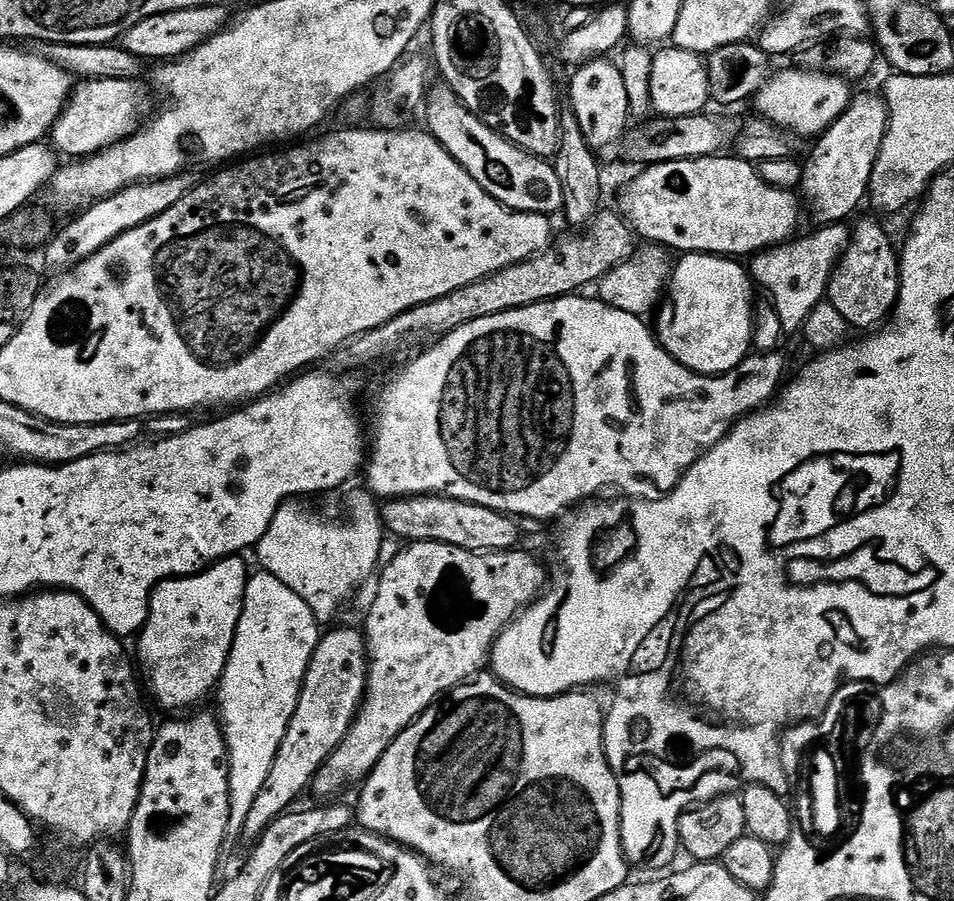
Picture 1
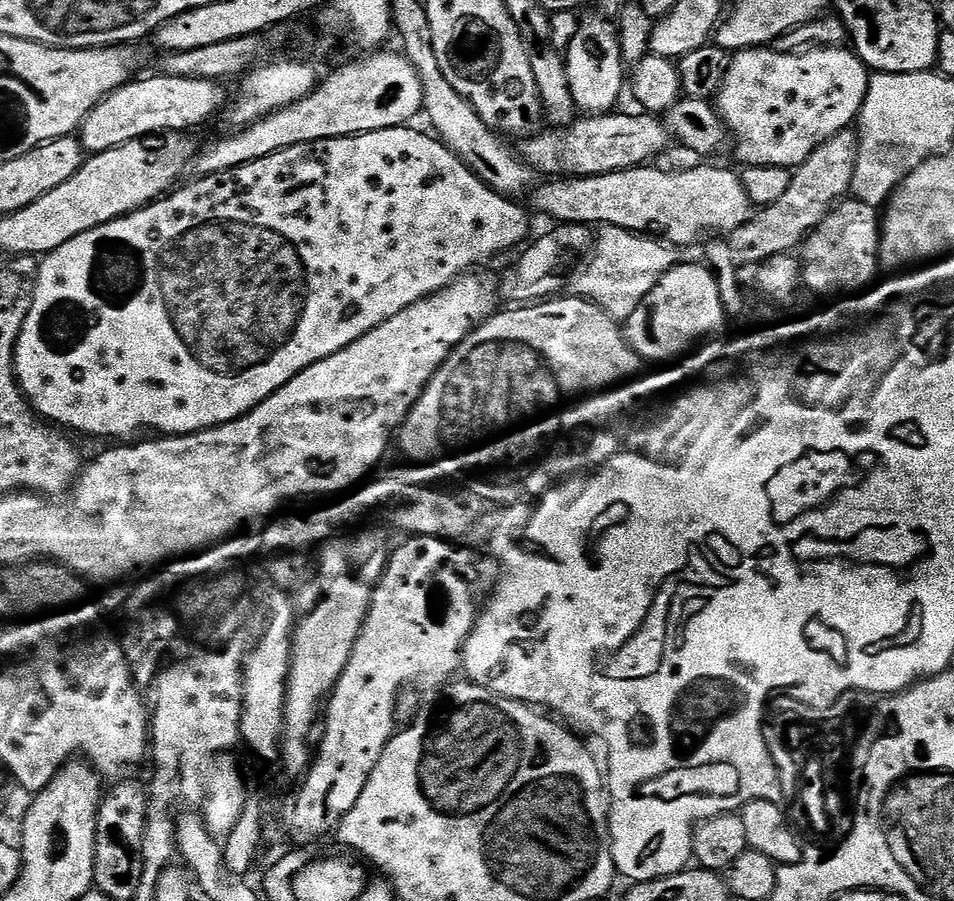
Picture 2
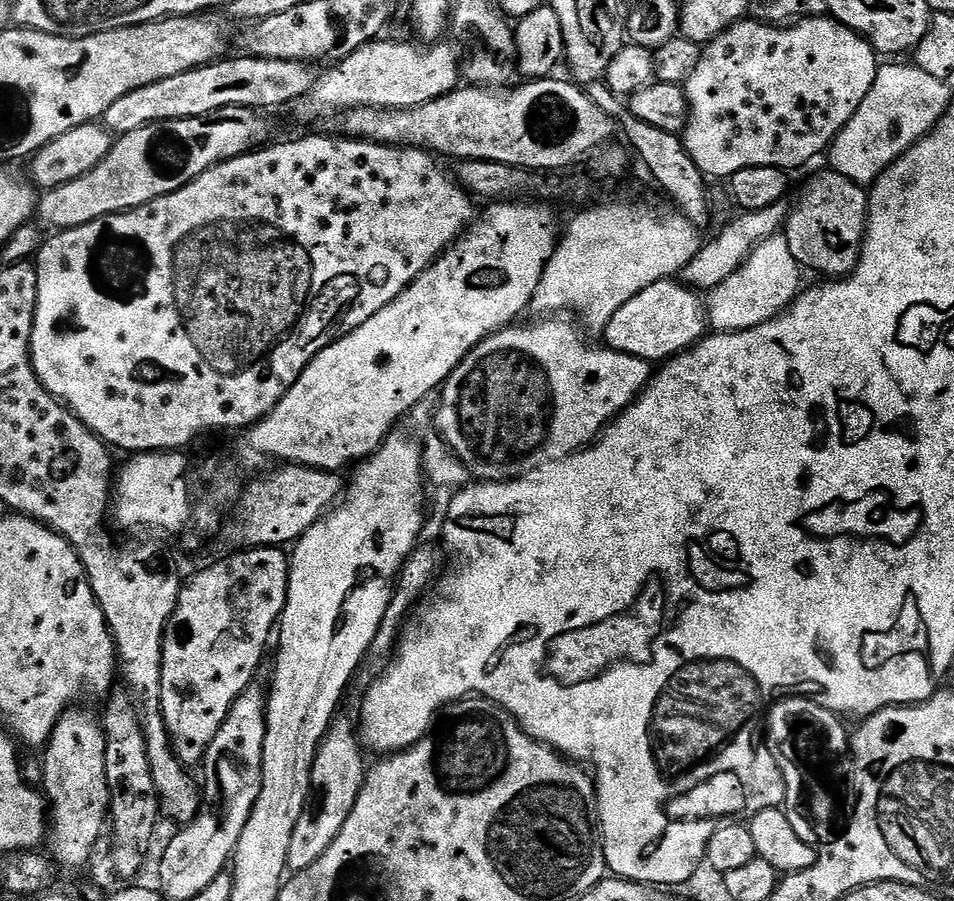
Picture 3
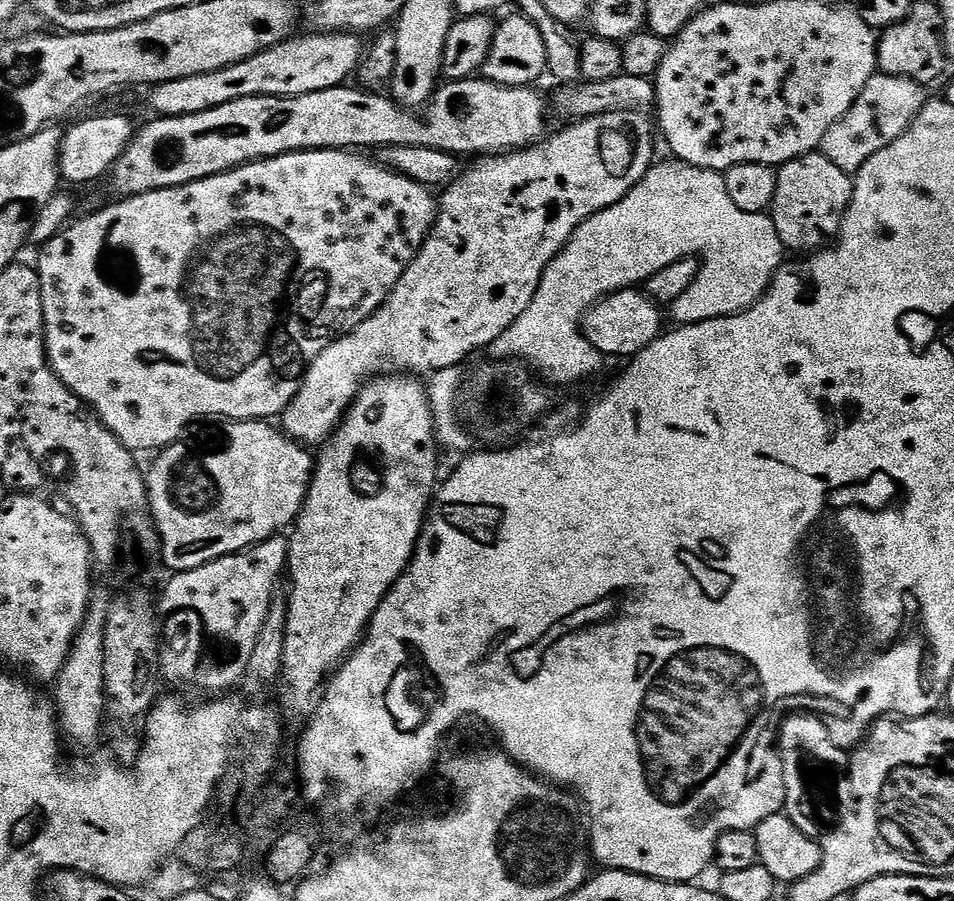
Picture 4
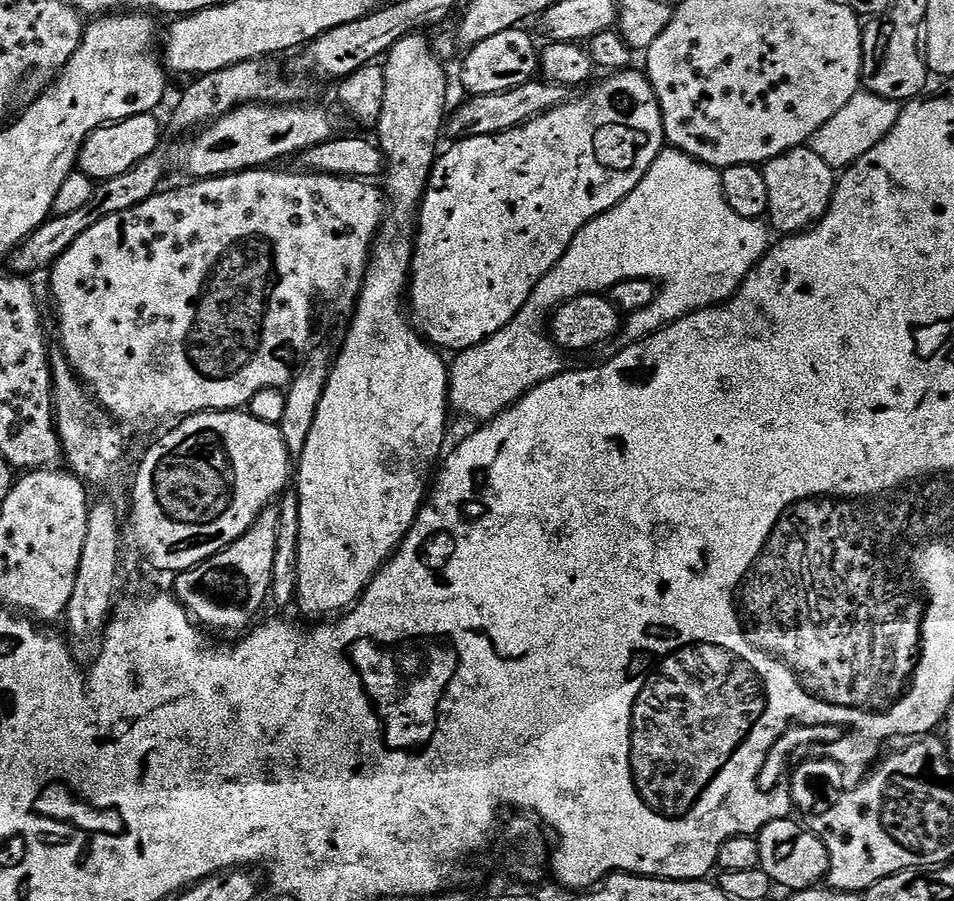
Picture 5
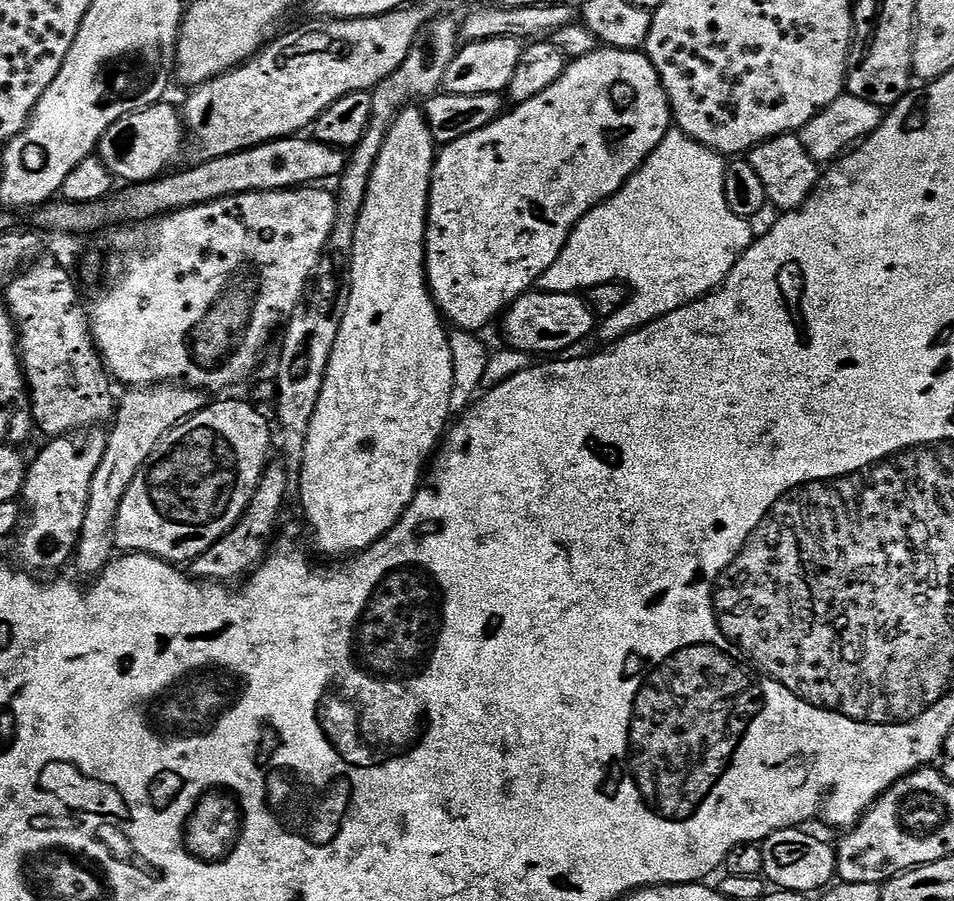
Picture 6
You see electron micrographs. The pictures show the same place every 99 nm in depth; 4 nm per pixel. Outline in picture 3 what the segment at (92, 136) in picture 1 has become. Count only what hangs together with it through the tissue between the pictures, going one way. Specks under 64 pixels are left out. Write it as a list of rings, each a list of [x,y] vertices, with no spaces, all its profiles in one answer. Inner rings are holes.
[[[243,54],[228,59],[221,58],[202,68],[174,74],[174,78],[162,78],[162,82],[142,86],[126,94],[126,98],[118,98],[118,102],[104,112],[104,127],[113,134],[123,134],[163,120],[209,116],[223,108],[280,108],[305,96],[317,78],[317,73],[311,72],[303,60],[257,60]]]

